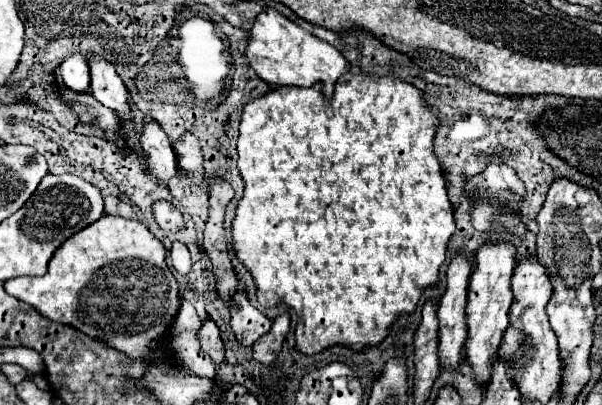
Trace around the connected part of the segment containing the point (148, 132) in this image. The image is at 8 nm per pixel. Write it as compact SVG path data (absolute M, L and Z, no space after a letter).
M155 121L145 123L139 143L143 153L147 153L147 163L151 165L151 173L155 173L155 177L167 183L177 173L175 171L177 161L175 161L173 147L167 135L163 133L163 129Z

